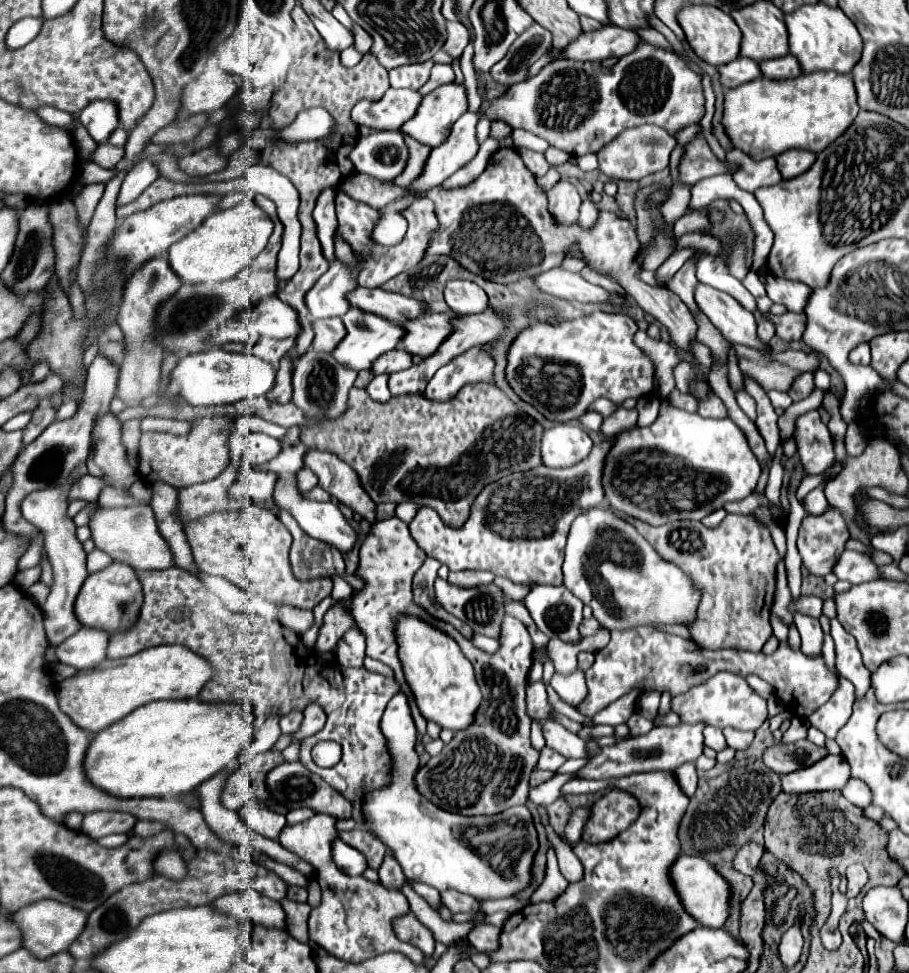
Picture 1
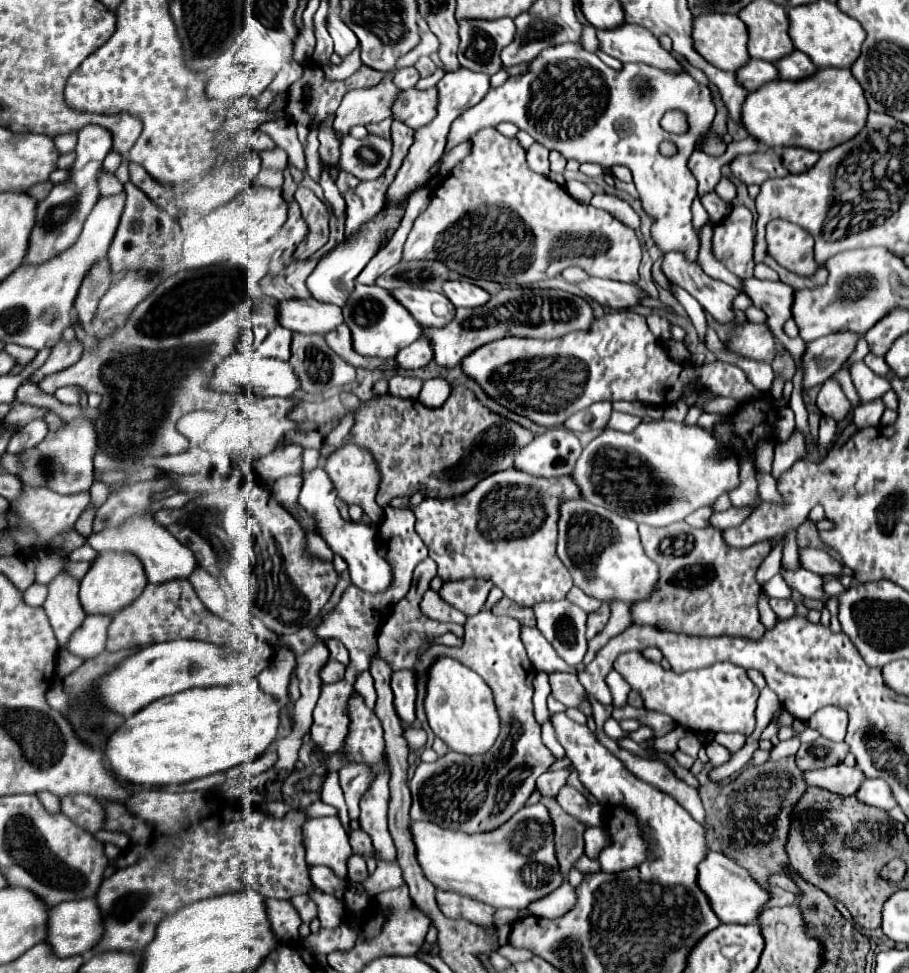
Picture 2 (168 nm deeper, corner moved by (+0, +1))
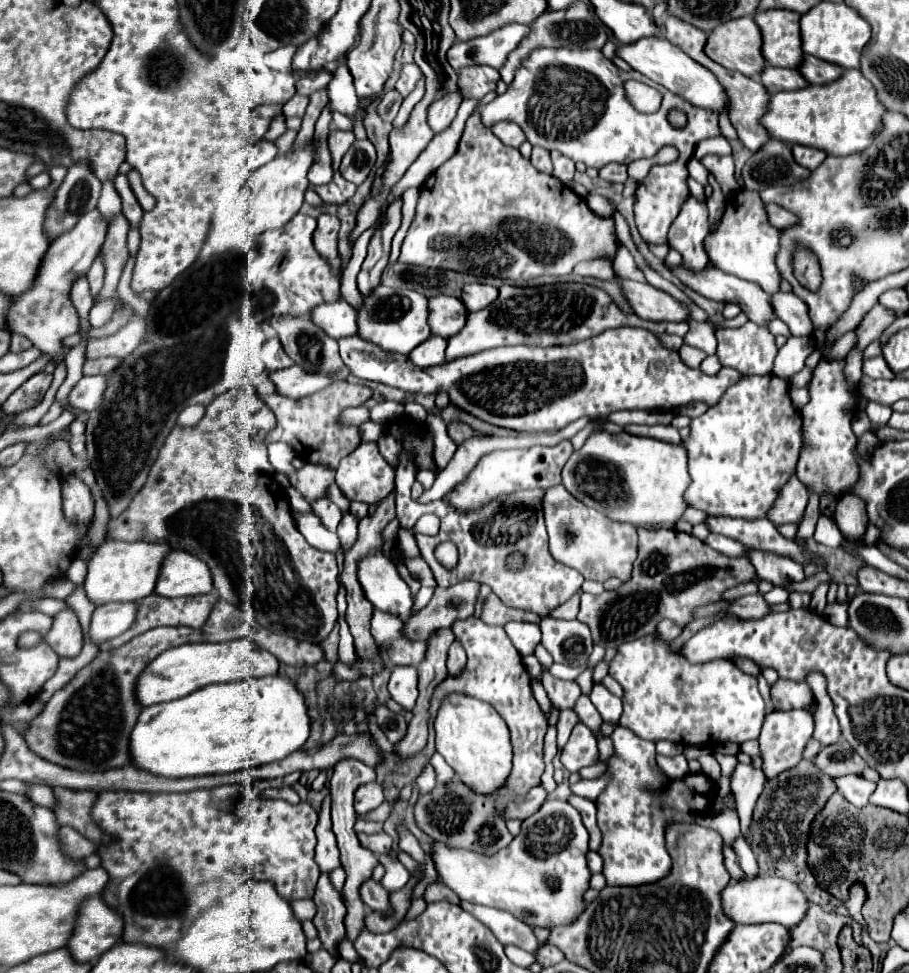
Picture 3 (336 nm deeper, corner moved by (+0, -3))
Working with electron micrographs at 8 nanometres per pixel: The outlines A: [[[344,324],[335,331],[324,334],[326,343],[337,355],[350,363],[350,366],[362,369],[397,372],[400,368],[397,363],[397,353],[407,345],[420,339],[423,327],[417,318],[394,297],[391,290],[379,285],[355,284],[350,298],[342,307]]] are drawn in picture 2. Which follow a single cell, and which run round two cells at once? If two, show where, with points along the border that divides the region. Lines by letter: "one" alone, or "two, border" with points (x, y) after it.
A: two, border (344, 324), (349, 328), (353, 348), (359, 354), (372, 357), (395, 357)

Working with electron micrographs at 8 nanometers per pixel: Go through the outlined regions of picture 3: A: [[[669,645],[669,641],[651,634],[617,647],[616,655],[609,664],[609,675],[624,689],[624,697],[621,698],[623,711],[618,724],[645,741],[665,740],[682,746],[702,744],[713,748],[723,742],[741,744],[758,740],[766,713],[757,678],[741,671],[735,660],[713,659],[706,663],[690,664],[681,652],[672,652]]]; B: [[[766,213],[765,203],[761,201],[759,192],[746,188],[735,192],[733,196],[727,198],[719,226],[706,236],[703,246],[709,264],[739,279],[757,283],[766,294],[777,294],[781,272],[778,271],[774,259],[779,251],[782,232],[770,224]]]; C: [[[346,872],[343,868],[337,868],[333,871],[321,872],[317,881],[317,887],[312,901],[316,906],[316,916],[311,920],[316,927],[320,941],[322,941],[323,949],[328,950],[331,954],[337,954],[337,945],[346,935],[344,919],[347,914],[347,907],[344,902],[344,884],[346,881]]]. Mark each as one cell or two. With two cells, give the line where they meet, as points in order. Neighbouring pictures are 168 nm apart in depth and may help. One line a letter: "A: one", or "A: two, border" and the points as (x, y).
A: one
B: one
C: two, border (328, 874), (333, 888), (343, 900)

